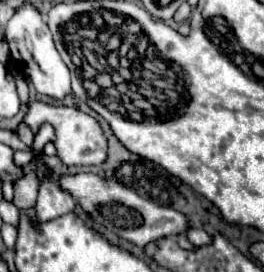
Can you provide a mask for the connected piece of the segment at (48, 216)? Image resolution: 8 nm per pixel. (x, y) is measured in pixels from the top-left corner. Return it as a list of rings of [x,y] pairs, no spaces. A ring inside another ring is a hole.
[[[44,181],[38,193],[38,203],[36,203],[36,219],[40,223],[52,221],[60,215],[66,215],[74,211],[76,201],[72,199],[70,193],[64,193],[58,183],[54,181]]]

